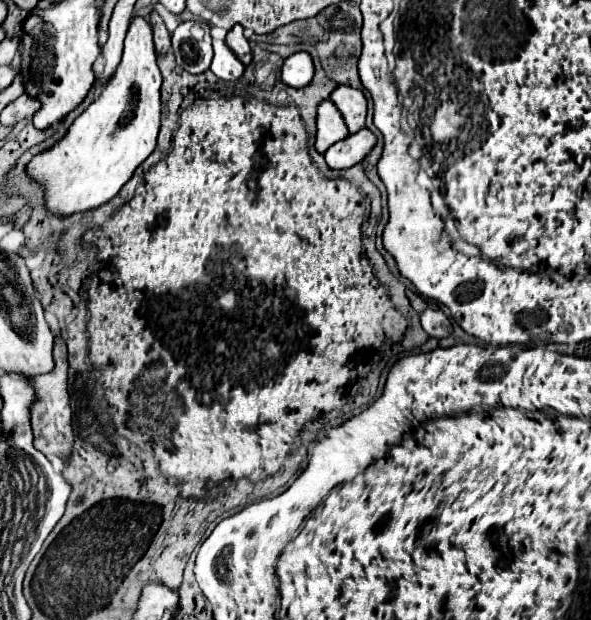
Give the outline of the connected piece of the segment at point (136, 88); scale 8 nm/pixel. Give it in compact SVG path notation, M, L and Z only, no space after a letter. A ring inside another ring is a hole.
M135 16L125 36L123 58L95 102L73 122L67 136L51 150L35 156L29 176L45 188L47 208L69 216L109 202L135 168L153 152L161 128L161 72L153 48L153 32L145 18Z

